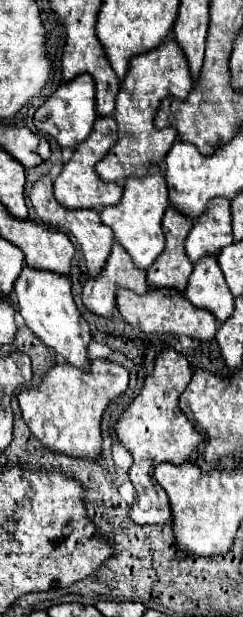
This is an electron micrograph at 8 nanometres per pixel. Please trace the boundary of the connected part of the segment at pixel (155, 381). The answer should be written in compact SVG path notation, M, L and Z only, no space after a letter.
M164 349L156 357L154 371L146 377L142 391L132 399L132 403L124 409L124 413L116 423L116 435L120 443L132 453L134 459L128 475L136 489L136 499L128 507L128 515L138 525L168 523L172 517L168 495L152 477L152 469L164 461L170 461L174 465L188 461L192 449L196 449L204 441L204 437L196 431L196 427L178 407L178 397L190 383L190 377L192 369L188 361L174 349Z

